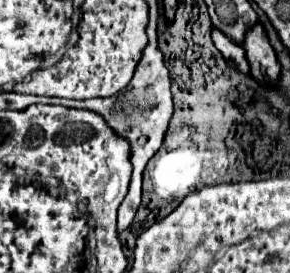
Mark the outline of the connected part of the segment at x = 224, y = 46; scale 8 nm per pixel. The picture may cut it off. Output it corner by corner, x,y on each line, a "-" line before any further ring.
213,27
211,37
213,37
215,47
223,53
223,57
225,57
235,69
241,69
243,73
249,71
249,63
247,63
247,59
245,59
245,51
243,51
243,47
241,47
239,43
231,41
231,37
227,37
227,35
225,35
223,31
219,31
217,27

